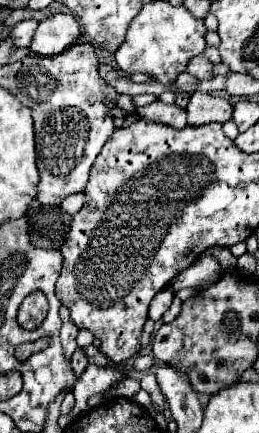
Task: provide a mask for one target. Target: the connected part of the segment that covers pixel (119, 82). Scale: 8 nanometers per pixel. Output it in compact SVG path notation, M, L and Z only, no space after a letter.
M100 64L100 76L106 78L106 82L110 82L120 94L130 94L130 96L136 96L136 94L154 94L154 96L160 96L164 90L176 90L176 84L160 84L160 82L152 82L152 84L136 84L132 82L126 74L122 74L120 70L116 70L114 66L108 66L108 64Z

